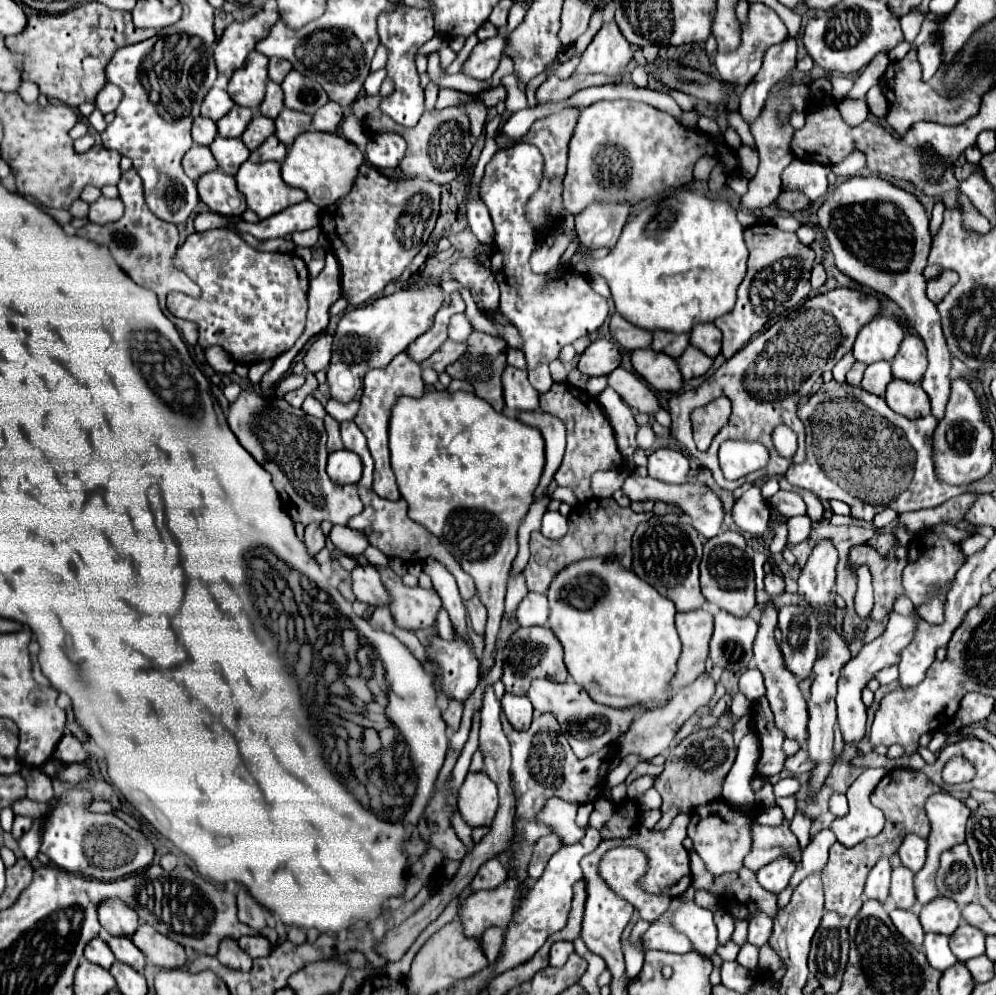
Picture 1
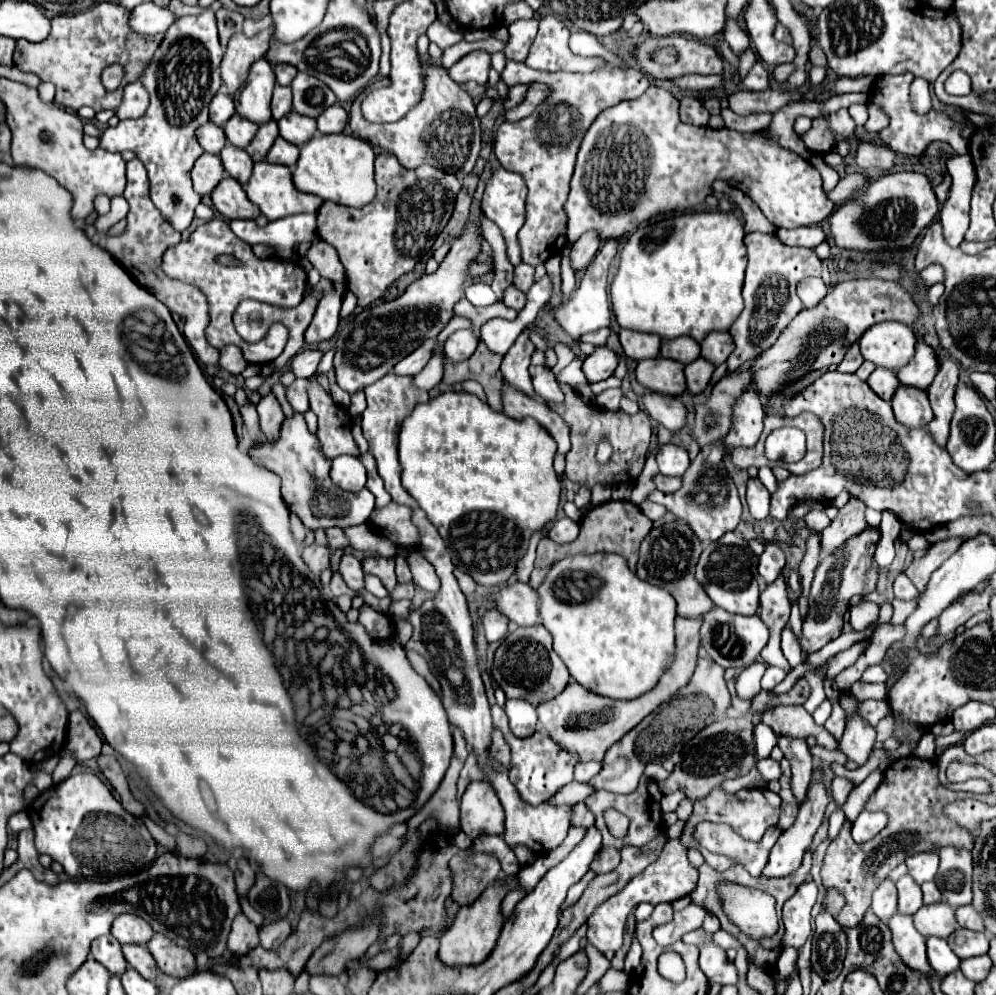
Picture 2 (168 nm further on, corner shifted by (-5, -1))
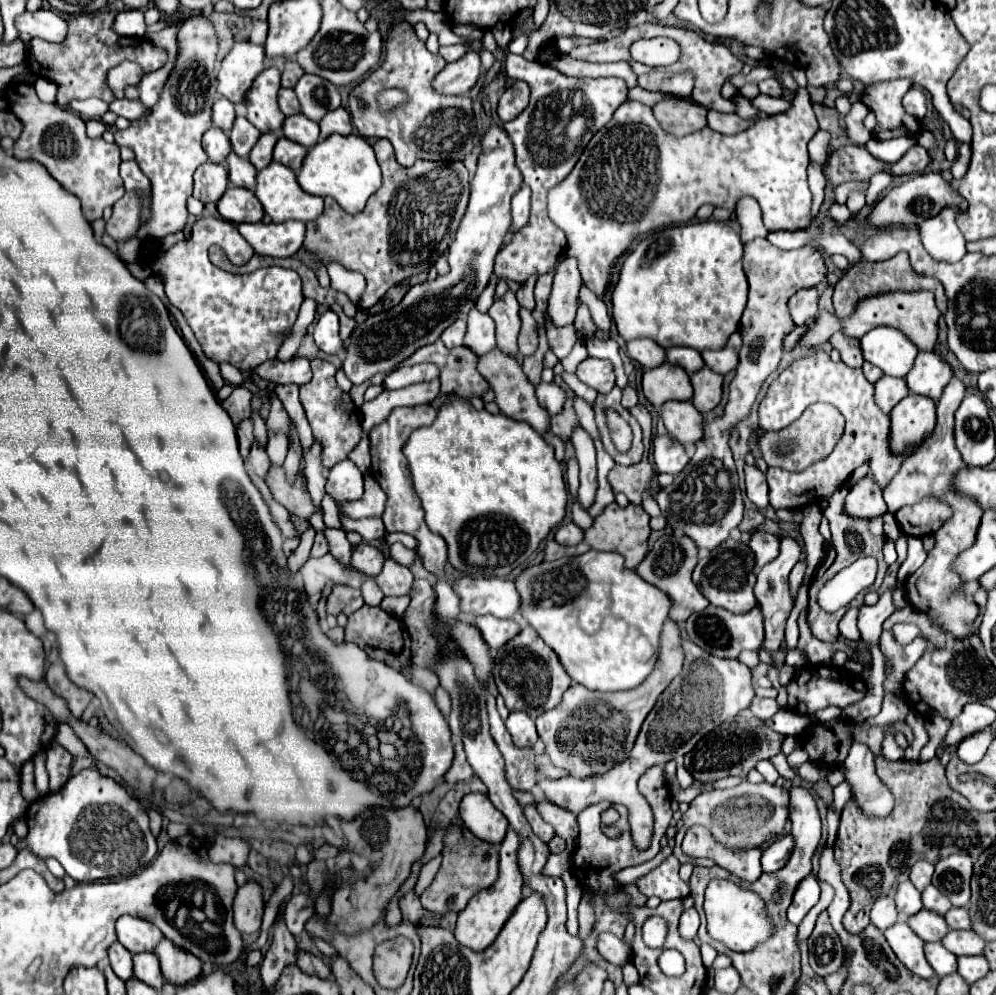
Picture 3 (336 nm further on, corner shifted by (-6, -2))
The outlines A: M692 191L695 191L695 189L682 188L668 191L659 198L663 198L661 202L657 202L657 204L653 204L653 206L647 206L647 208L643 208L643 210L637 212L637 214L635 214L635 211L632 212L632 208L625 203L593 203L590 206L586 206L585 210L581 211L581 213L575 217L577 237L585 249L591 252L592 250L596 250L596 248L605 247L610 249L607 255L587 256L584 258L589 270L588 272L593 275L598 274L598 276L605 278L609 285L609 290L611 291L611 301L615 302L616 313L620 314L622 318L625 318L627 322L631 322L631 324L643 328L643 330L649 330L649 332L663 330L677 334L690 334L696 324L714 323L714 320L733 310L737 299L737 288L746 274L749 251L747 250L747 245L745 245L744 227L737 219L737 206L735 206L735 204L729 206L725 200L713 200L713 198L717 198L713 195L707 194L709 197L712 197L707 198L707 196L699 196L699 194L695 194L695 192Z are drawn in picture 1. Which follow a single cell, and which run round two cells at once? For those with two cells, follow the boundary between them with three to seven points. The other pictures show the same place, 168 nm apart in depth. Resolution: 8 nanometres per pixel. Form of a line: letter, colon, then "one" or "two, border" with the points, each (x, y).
A: two, border (631, 211), (619, 237), (614, 245), (609, 248)

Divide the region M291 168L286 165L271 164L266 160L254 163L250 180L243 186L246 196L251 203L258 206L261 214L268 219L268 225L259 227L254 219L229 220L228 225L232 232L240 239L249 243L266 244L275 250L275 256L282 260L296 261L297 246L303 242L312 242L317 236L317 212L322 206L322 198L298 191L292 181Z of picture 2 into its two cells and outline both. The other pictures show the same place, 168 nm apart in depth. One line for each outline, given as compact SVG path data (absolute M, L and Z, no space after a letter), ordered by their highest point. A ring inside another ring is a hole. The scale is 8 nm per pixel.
M266 160L258 161L254 163L250 180L243 186L248 199L258 206L259 211L266 216L268 222L297 213L317 214L318 209L322 206L322 198L296 189L292 181L291 170L286 165L271 164Z
M297 213L282 219L269 221L268 225L259 227L254 219L229 220L232 232L249 243L266 244L275 250L275 256L282 260L296 261L297 246L303 242L312 242L317 236L317 214Z

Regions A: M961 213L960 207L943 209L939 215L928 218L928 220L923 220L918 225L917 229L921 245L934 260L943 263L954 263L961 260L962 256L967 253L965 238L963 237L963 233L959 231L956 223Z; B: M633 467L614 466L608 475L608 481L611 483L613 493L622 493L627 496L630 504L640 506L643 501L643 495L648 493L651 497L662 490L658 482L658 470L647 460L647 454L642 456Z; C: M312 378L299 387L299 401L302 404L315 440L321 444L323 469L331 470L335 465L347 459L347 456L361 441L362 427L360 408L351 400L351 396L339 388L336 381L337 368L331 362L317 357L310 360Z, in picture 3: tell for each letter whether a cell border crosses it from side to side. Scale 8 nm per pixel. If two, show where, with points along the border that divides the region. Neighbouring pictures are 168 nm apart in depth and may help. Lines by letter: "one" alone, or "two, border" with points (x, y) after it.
A: one
B: one
C: one

